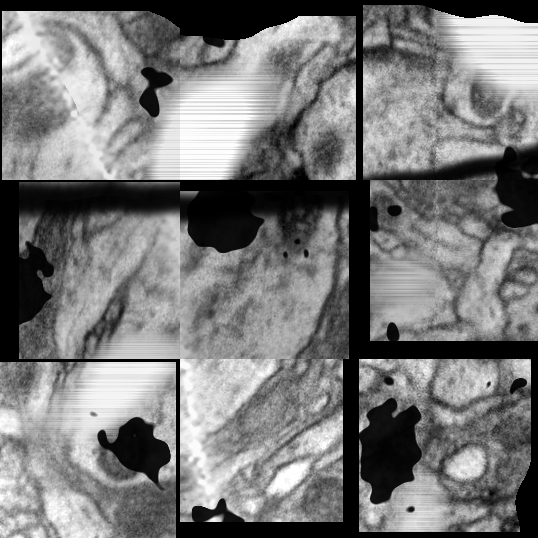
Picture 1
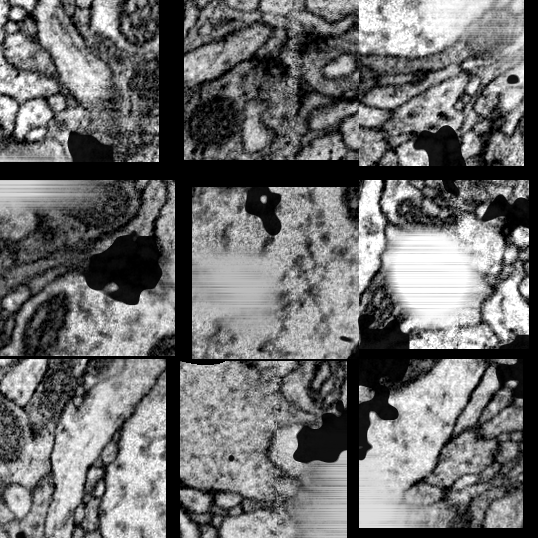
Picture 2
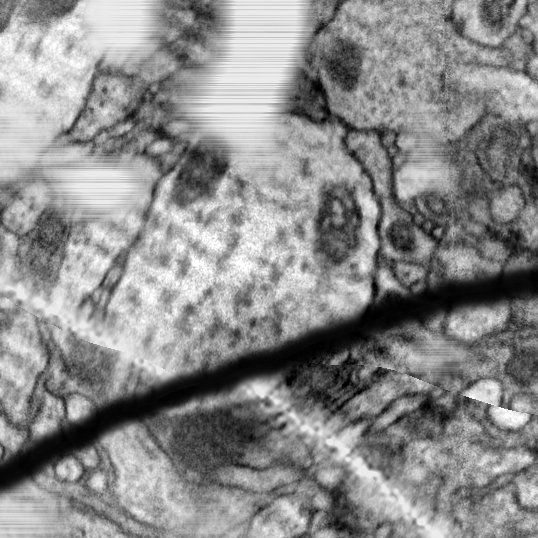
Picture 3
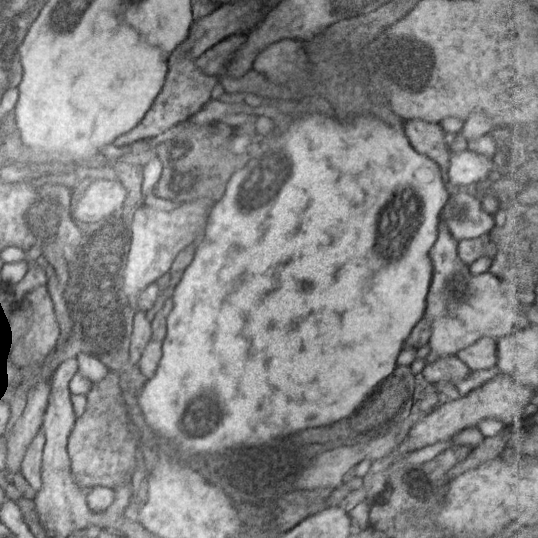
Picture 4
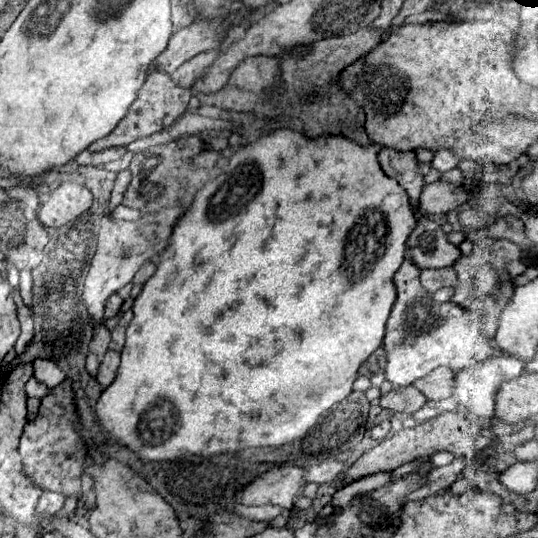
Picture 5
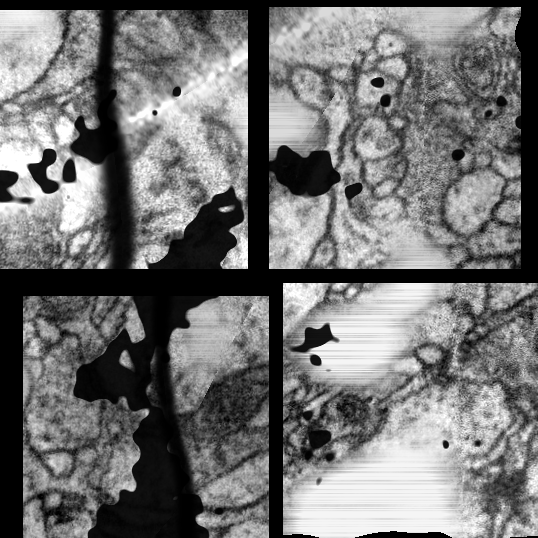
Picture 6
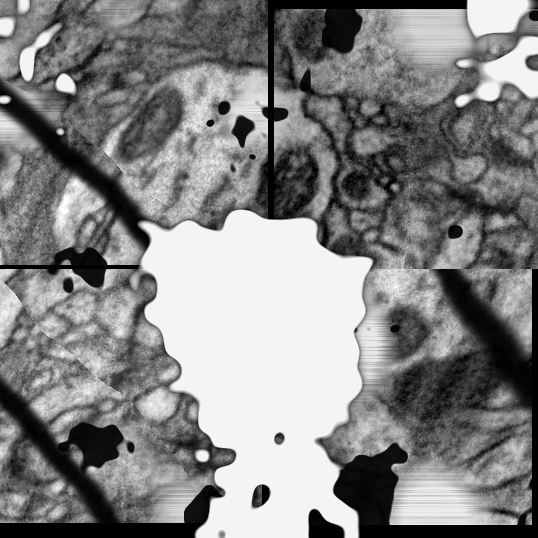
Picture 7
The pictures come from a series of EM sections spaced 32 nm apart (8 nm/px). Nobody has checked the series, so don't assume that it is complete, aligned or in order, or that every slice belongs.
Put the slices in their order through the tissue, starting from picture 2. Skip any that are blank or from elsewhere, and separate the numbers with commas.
2, 1, 3, 7, 5, 4, 6

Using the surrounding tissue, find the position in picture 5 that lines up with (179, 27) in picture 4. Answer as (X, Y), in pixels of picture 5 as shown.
(158, 37)

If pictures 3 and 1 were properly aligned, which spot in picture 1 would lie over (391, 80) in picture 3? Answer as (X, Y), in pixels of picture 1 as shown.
(381, 153)

